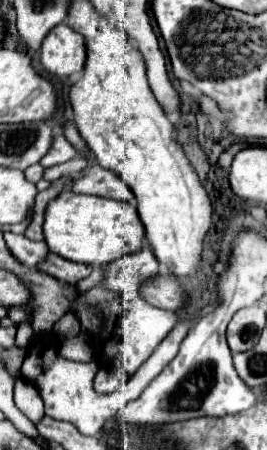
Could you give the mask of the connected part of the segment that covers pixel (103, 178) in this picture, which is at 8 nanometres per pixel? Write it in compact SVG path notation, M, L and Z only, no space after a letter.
M95 163L87 165L81 171L81 175L73 181L69 191L111 197L111 199L119 199L119 201L133 201L133 191L129 191L127 183L117 179L117 175L113 175L111 171L95 165Z

